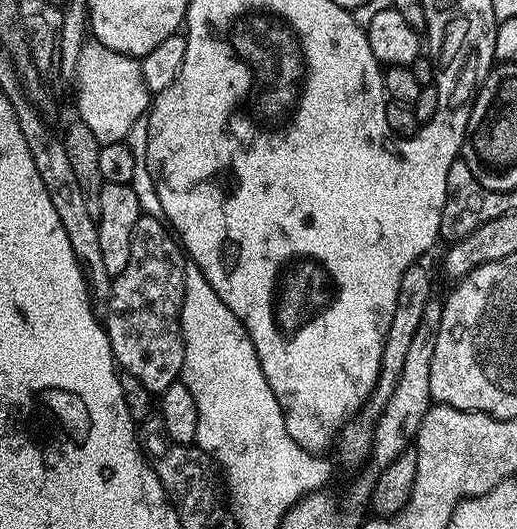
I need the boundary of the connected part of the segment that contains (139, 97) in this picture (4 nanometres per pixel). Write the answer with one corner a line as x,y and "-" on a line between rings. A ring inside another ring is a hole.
88,41
77,55
77,111
80,122
95,133
102,145
111,142
124,143
130,137
133,126
146,118
151,106
151,92
141,80
141,65
129,55
115,53
107,45

